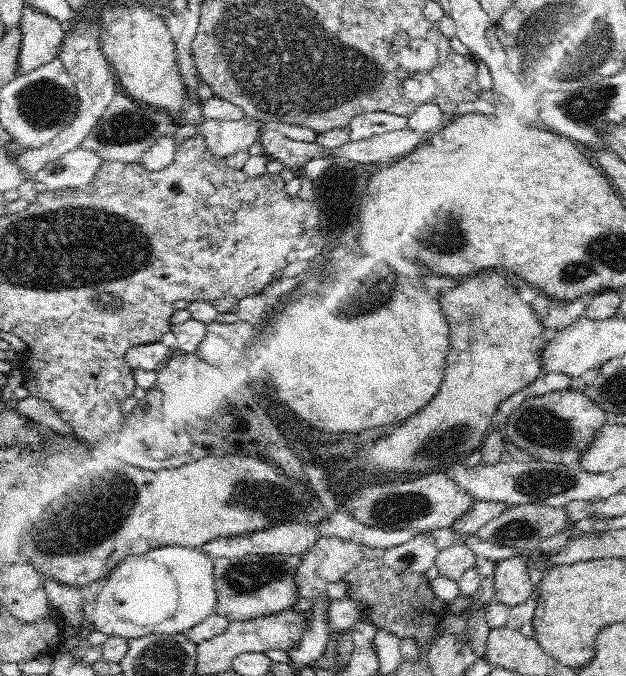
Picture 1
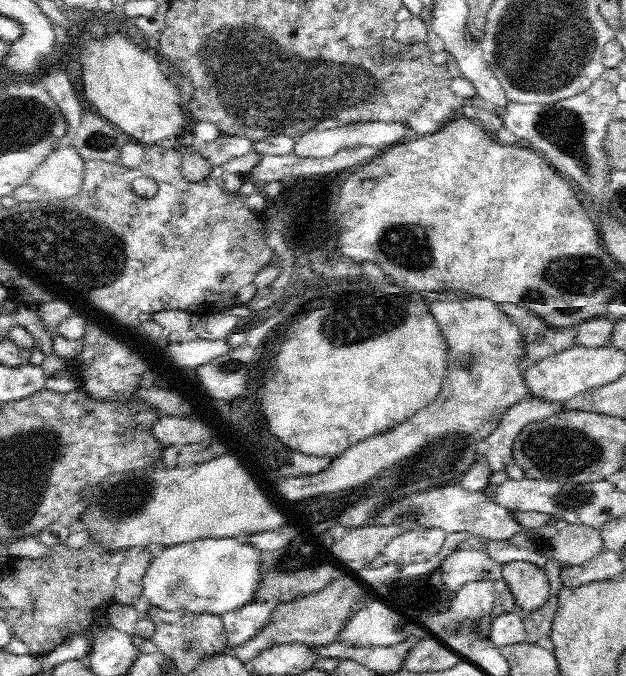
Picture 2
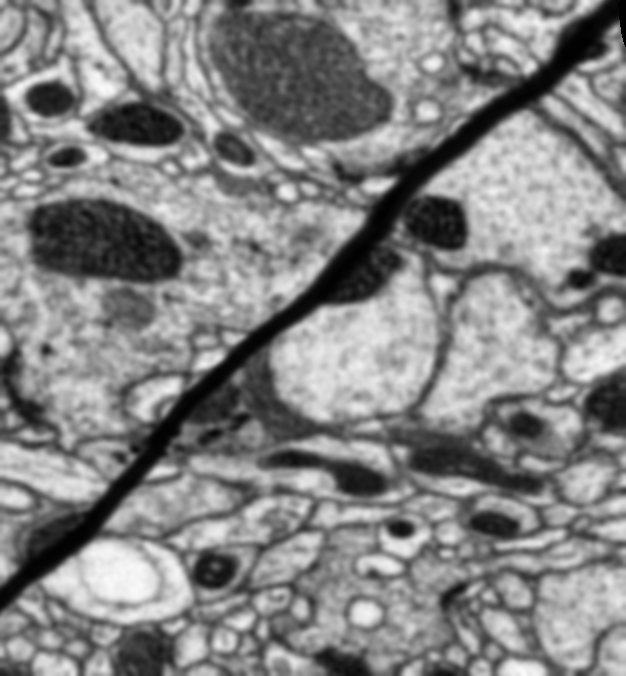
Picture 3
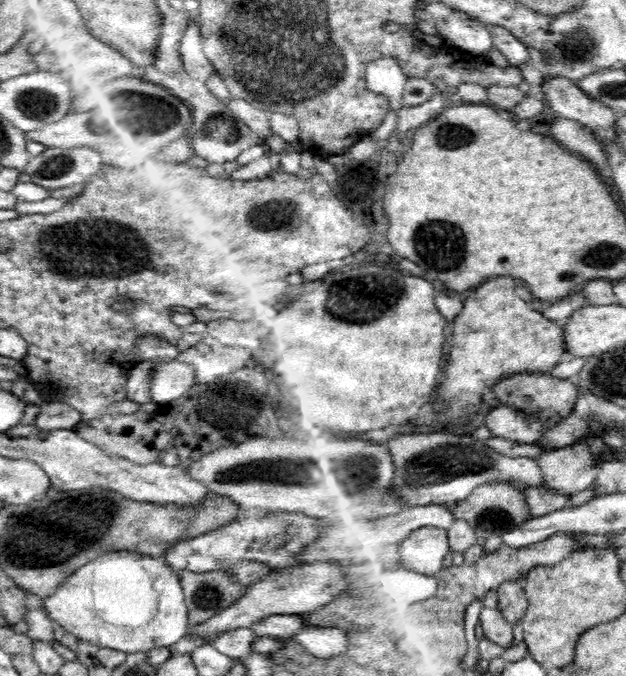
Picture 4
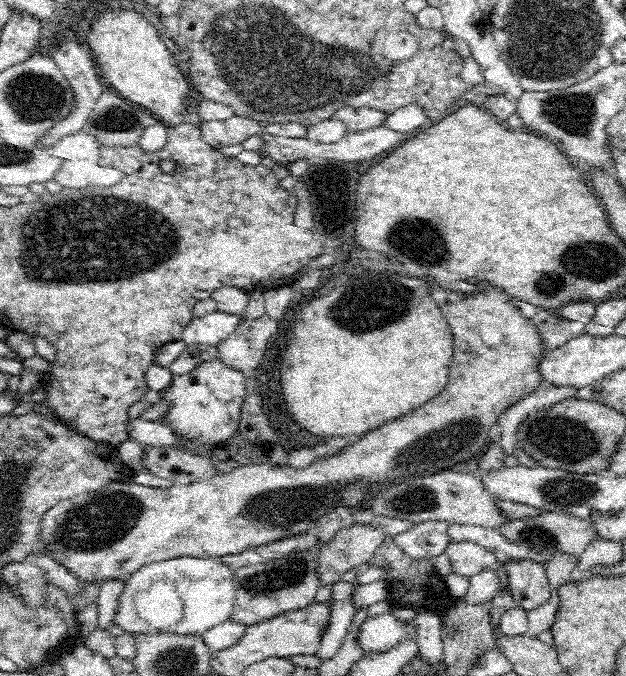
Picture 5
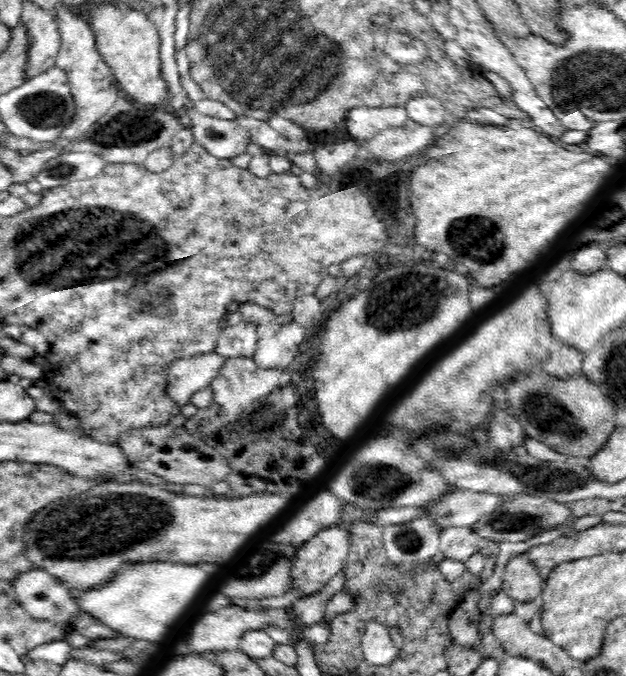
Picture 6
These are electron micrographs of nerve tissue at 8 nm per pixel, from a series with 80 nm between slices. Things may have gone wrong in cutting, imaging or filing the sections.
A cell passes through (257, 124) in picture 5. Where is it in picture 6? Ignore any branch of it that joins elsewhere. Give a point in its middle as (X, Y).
(224, 139)

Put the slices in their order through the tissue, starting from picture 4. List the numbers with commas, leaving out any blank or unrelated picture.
4, 3, 6, 1, 5, 2

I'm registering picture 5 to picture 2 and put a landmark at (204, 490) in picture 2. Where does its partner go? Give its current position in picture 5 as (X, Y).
(183, 512)

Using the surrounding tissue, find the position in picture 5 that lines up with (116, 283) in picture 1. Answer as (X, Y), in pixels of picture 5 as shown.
(140, 275)

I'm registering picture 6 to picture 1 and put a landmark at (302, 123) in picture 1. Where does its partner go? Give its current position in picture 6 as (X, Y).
(294, 120)

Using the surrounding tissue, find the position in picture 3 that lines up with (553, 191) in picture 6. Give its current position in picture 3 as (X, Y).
(505, 168)

